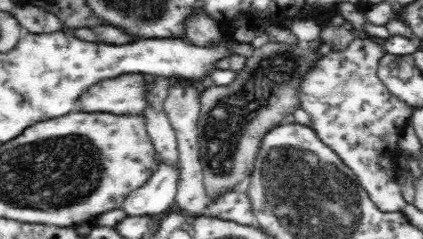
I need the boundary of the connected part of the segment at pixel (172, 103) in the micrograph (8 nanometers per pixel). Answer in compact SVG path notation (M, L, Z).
M173 81L161 105L166 117L172 122L177 141L177 163L180 168L180 179L177 185L173 209L182 213L184 218L203 217L207 212L207 193L203 180L203 169L199 160L199 147L197 136L197 119L199 98L202 87Z

